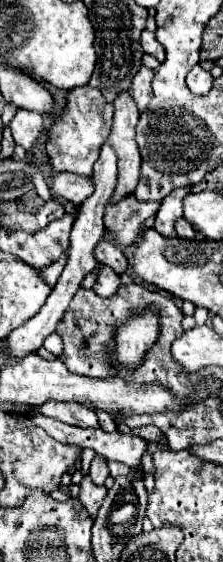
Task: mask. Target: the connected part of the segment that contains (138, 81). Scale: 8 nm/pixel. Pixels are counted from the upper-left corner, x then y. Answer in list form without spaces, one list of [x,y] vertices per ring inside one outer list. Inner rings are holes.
[[[143,66],[143,68],[135,74],[135,78],[133,78],[131,96],[133,96],[139,112],[145,112],[145,110],[147,110],[147,104],[151,102],[151,96],[153,96],[153,92],[151,92],[151,80],[153,80],[153,76],[155,76],[155,72]]]

